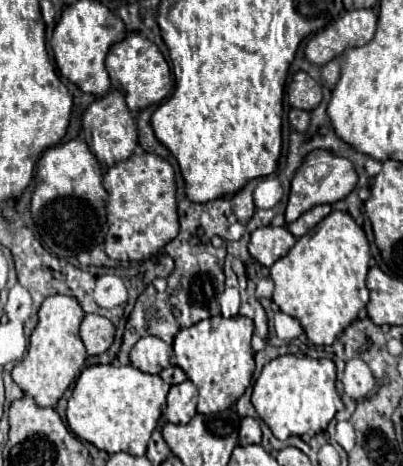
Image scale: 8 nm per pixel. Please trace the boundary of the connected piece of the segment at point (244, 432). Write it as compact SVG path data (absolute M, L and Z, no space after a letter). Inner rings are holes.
M245 417L239 429L239 445L251 445L251 443L261 443L261 427L255 419Z

